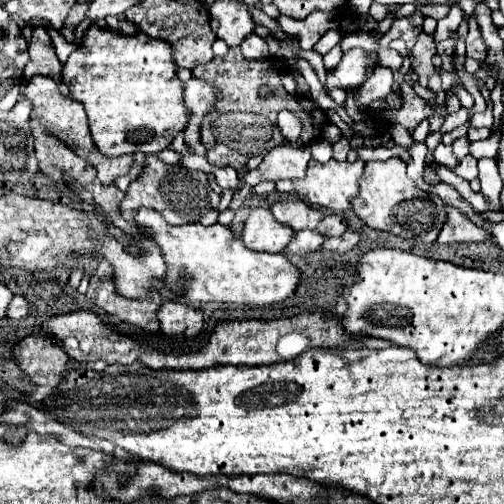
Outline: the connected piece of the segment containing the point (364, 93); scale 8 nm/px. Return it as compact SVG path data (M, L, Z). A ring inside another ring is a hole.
M378 65L374 69L374 73L370 75L370 79L364 83L364 87L358 89L358 95L356 95L356 105L358 107L368 107L370 101L376 101L376 99L382 99L386 97L390 91L392 91L392 69L388 67L382 67Z

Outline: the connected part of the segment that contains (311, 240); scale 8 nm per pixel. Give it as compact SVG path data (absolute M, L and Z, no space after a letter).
M298 231L294 233L292 241L288 243L286 247L286 255L308 255L312 251L318 251L322 247L322 241L324 237L320 233L314 233L314 231Z

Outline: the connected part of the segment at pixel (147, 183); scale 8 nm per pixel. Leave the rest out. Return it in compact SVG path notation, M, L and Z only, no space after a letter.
M146 155L142 173L130 183L130 189L120 201L120 215L126 221L134 223L134 213L138 207L150 207L156 209L158 213L170 209L170 211L186 211L186 215L190 215L188 217L190 221L202 221L204 225L210 225L216 223L218 219L218 201L220 195L210 187L208 177L202 171L194 171L184 165L168 165L156 159L156 155Z

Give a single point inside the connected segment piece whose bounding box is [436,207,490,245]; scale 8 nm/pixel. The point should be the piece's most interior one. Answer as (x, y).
(458, 229)

